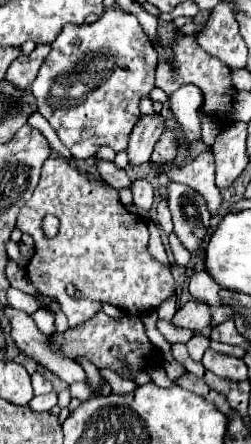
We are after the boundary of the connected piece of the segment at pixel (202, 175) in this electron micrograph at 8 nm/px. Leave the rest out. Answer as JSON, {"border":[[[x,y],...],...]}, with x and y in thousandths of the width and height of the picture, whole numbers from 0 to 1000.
{"border":[[[841,338],[801,342],[769,365],[745,369],[745,383],[681,369],[610,369],[610,378],[633,383],[633,392],[665,392],[689,410],[721,410],[785,428],[817,446],[841,486],[865,482],[880,464],[880,437],[857,419],[857,365]]]}

